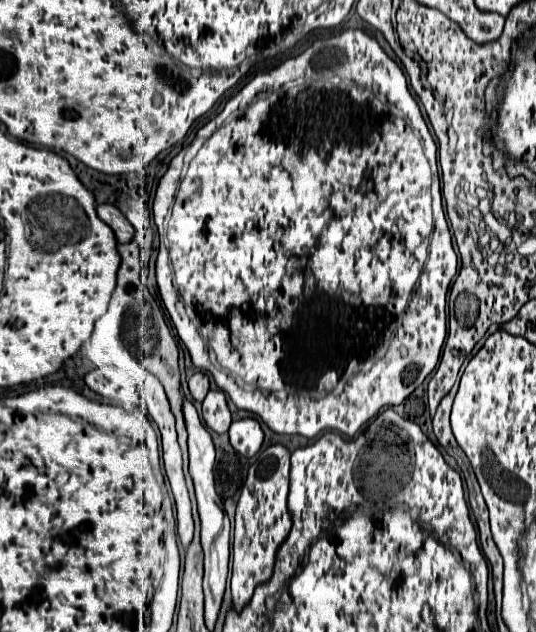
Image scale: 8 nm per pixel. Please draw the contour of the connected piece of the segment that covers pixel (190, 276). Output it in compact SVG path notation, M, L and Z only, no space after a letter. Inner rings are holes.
M347 28L332 38L314 41L302 54L288 58L269 71L258 73L226 104L222 114L218 114L198 132L198 136L203 136L204 144L188 164L186 176L180 178L184 158L182 150L160 178L152 207L156 228L159 228L159 233L164 231L168 240L168 248L159 249L156 280L178 338L188 348L192 364L196 368L206 368L214 376L216 386L230 396L236 408L260 416L272 432L314 438L322 430L334 430L352 438L384 406L402 404L436 368L447 336L447 294L456 276L456 252L442 205L437 145L428 132L418 102L408 90L402 68L388 58L376 38L362 29ZM272 298L278 298L278 314L266 314L272 308ZM386 346L386 354L378 358L368 372L356 372L346 382L342 394L334 396L330 392L322 396L318 386L326 380L326 376L354 372L360 368L360 358L370 358L370 350Z

